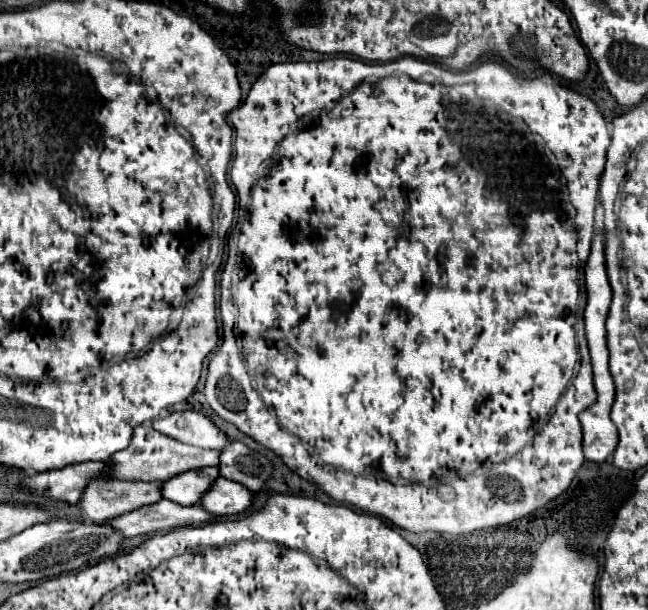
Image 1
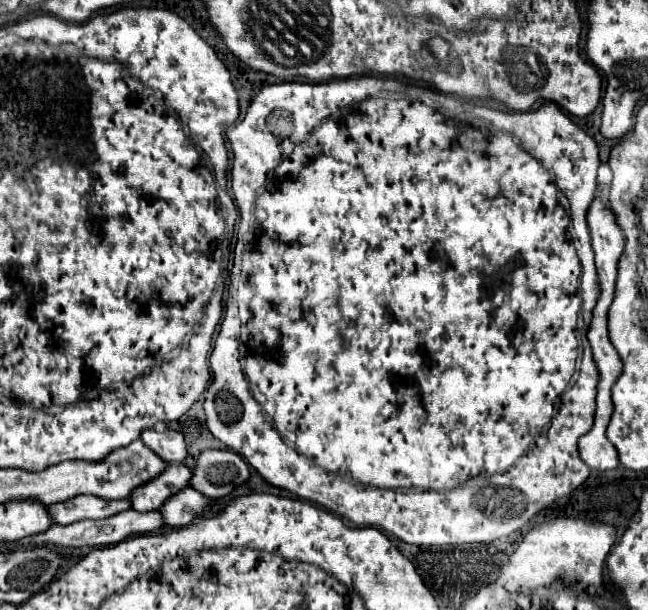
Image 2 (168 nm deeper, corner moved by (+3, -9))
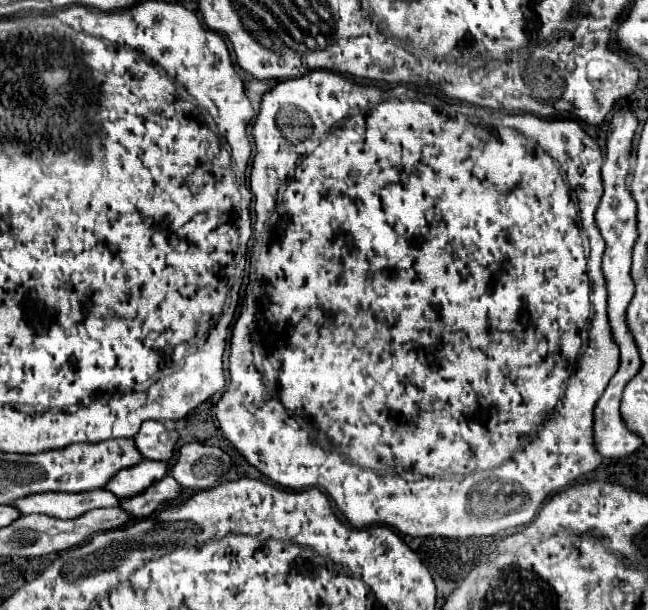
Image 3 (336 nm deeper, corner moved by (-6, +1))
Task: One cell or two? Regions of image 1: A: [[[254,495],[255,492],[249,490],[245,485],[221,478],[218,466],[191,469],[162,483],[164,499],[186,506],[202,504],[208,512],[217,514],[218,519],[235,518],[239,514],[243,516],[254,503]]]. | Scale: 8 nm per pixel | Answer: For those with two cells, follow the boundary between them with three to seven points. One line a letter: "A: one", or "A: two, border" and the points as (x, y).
A: two, border (220, 478), (203, 495), (201, 503)

